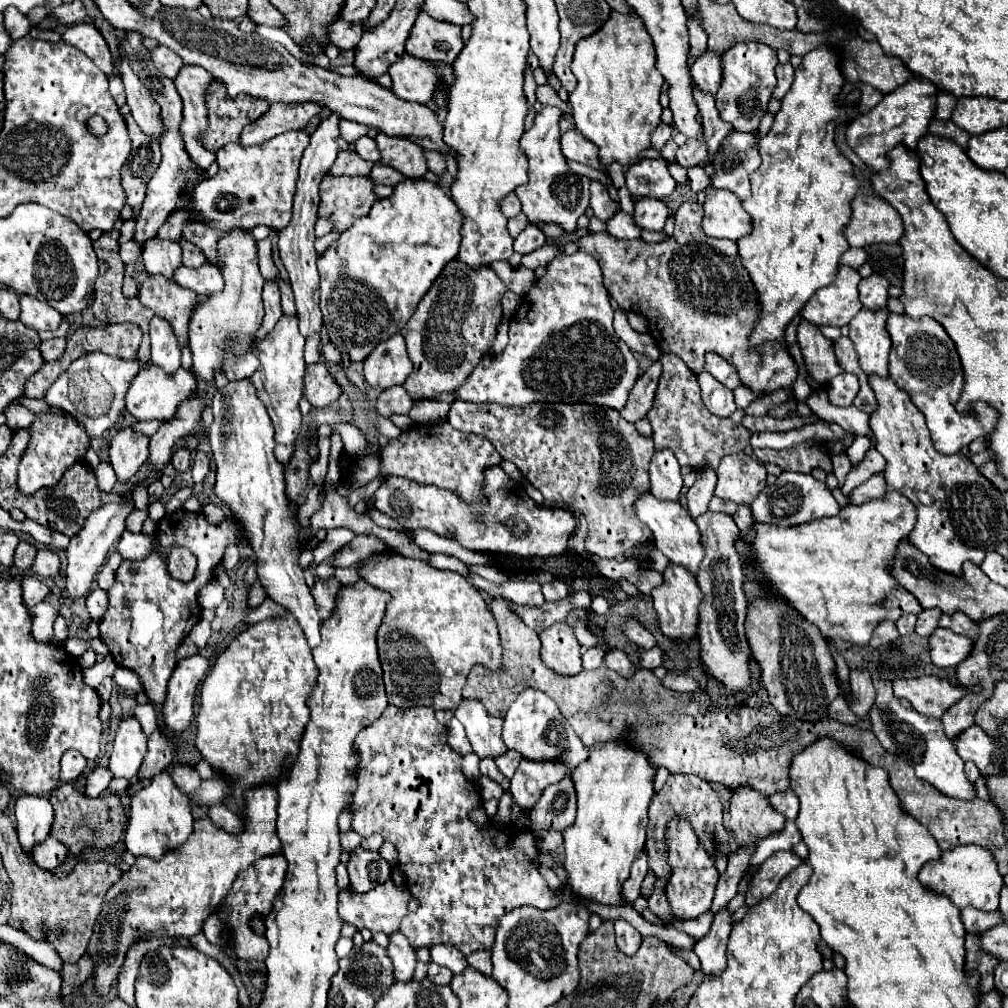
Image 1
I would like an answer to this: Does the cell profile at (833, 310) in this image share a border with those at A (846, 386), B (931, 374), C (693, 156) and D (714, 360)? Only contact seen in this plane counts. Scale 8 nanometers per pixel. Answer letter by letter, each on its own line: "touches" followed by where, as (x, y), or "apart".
A: apart
B: apart
C: apart
D: apart

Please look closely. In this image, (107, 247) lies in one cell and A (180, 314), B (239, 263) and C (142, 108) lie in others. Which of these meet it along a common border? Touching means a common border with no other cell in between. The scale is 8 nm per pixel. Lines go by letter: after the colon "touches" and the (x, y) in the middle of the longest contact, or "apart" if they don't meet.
A: touches (145, 306)
B: apart
C: apart

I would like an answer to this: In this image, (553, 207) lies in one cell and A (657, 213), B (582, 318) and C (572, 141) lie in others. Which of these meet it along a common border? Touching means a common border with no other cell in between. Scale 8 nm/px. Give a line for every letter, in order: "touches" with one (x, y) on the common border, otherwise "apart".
A: apart
B: apart
C: touches (560, 147)

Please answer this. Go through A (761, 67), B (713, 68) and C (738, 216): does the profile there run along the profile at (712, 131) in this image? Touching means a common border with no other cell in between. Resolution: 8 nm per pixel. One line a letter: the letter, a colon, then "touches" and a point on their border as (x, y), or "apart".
A: touches (720, 116)
B: touches (706, 93)
C: apart

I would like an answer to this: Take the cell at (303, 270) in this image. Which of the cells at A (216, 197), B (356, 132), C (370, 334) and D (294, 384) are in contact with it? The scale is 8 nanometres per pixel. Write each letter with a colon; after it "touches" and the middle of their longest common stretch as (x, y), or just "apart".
A: touches (296, 184)
B: touches (341, 135)
C: touches (319, 289)
D: touches (304, 341)

